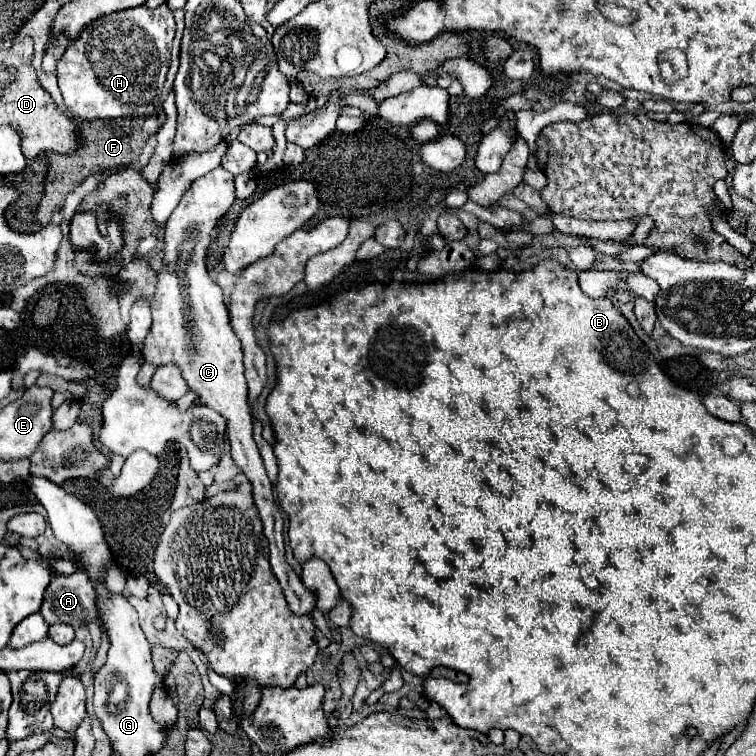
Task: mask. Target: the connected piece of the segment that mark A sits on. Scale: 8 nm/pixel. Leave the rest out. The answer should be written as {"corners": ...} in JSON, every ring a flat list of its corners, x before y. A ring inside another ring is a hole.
{"corners":[[75,572,71,576,55,574,39,612,47,624,65,622,71,626,85,626,97,622,97,590,87,572]]}

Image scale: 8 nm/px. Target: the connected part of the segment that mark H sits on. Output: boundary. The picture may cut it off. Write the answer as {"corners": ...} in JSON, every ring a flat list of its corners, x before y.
{"corners":[[167,4,159,8,127,8,87,24,57,62,65,108,81,120,149,116,161,102,163,82,175,38,175,20]]}

